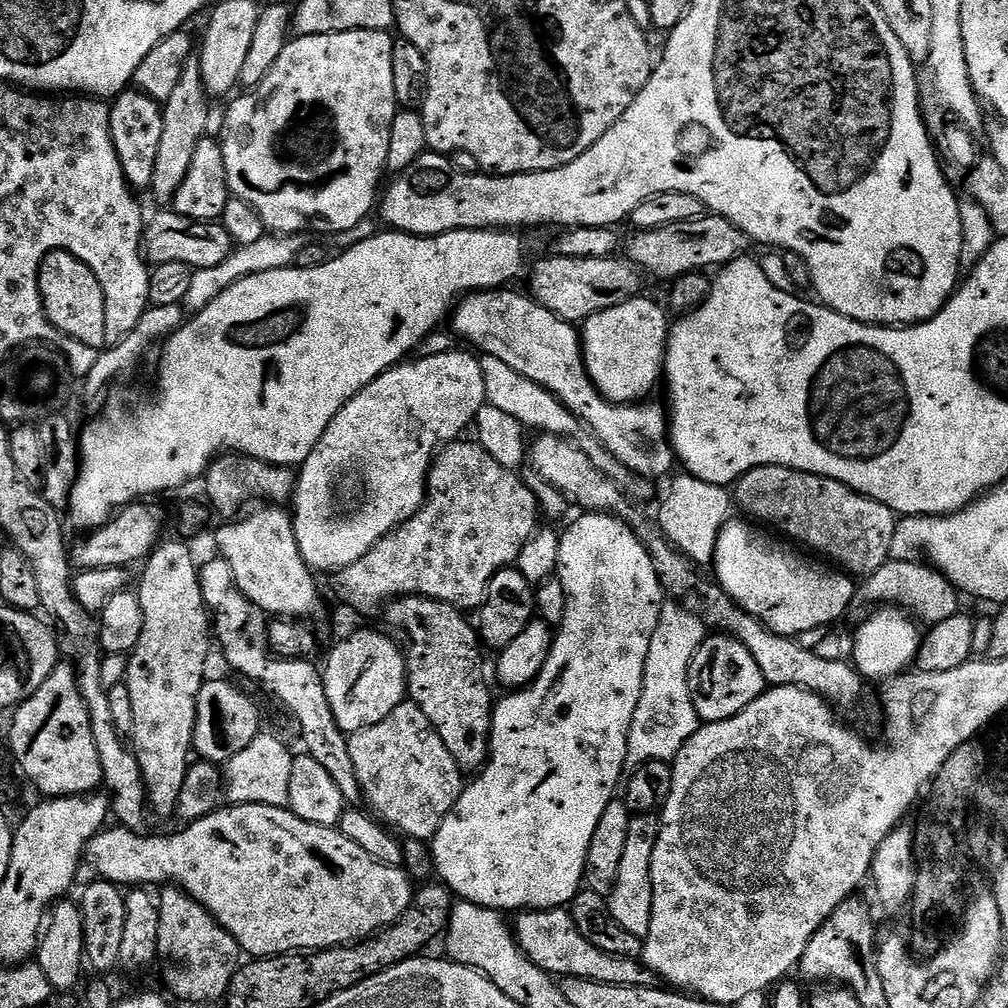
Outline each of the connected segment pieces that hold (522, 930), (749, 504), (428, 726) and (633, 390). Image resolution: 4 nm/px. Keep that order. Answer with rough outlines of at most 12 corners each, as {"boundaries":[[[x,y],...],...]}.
{"boundaries":[[[567,907],[524,910],[514,943],[553,978],[653,983],[578,934]],[[786,466],[734,504],[853,578],[892,559],[898,519],[842,482]],[[399,704],[351,733],[367,807],[431,841],[462,773],[430,718]],[[646,296],[582,324],[584,368],[612,404],[664,374],[669,313]]]}

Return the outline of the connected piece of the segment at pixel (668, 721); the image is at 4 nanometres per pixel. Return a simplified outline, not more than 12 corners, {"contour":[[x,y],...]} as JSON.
{"contour":[[665,607],[628,735],[629,769],[697,730],[688,671],[705,621]]}

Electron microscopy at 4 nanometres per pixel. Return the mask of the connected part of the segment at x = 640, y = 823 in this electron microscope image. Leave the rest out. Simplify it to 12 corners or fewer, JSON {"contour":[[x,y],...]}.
{"contour":[[660,821],[630,822],[609,916],[641,938],[654,906],[652,859]]}

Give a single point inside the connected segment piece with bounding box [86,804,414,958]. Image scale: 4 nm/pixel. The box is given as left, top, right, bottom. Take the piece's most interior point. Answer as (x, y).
(279, 885)

